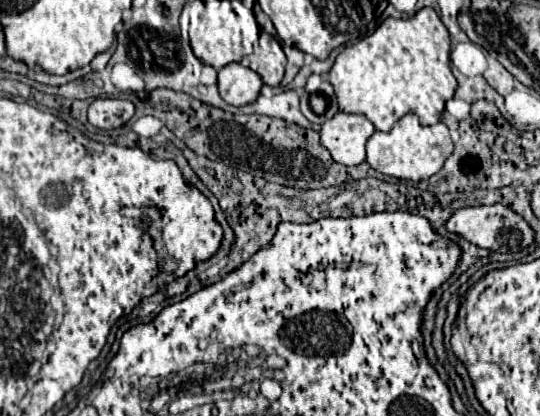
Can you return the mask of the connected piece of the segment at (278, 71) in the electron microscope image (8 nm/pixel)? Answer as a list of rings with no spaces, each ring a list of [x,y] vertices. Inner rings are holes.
[[[266,31],[260,33],[260,49],[254,57],[250,57],[250,67],[262,77],[262,81],[270,87],[280,85],[286,67],[286,55],[280,43],[268,35]]]

